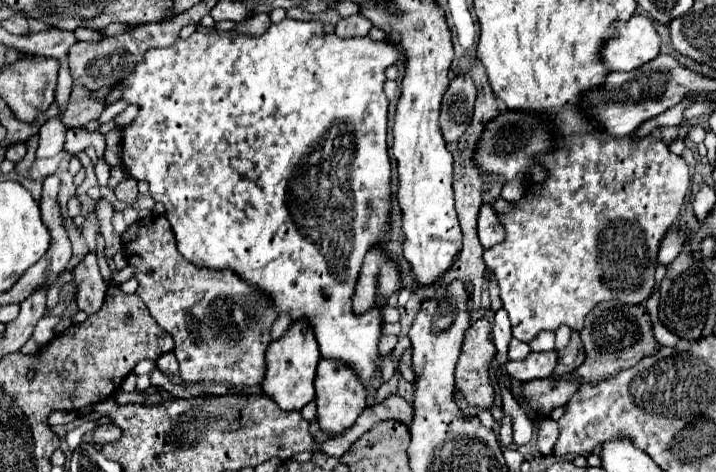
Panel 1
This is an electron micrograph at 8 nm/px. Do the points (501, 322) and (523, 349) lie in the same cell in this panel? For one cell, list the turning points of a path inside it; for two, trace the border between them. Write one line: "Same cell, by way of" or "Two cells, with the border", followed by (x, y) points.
Two cells, with the border (509, 360), (509, 346), (511, 340), (514, 339)

